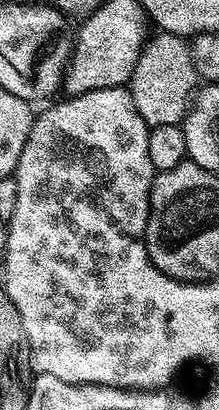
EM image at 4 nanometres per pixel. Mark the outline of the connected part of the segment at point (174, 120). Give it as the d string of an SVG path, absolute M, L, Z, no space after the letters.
M153 33L144 43L138 64L134 64L130 89L134 108L138 108L138 116L142 116L147 126L181 125L198 89L189 39L179 34Z

